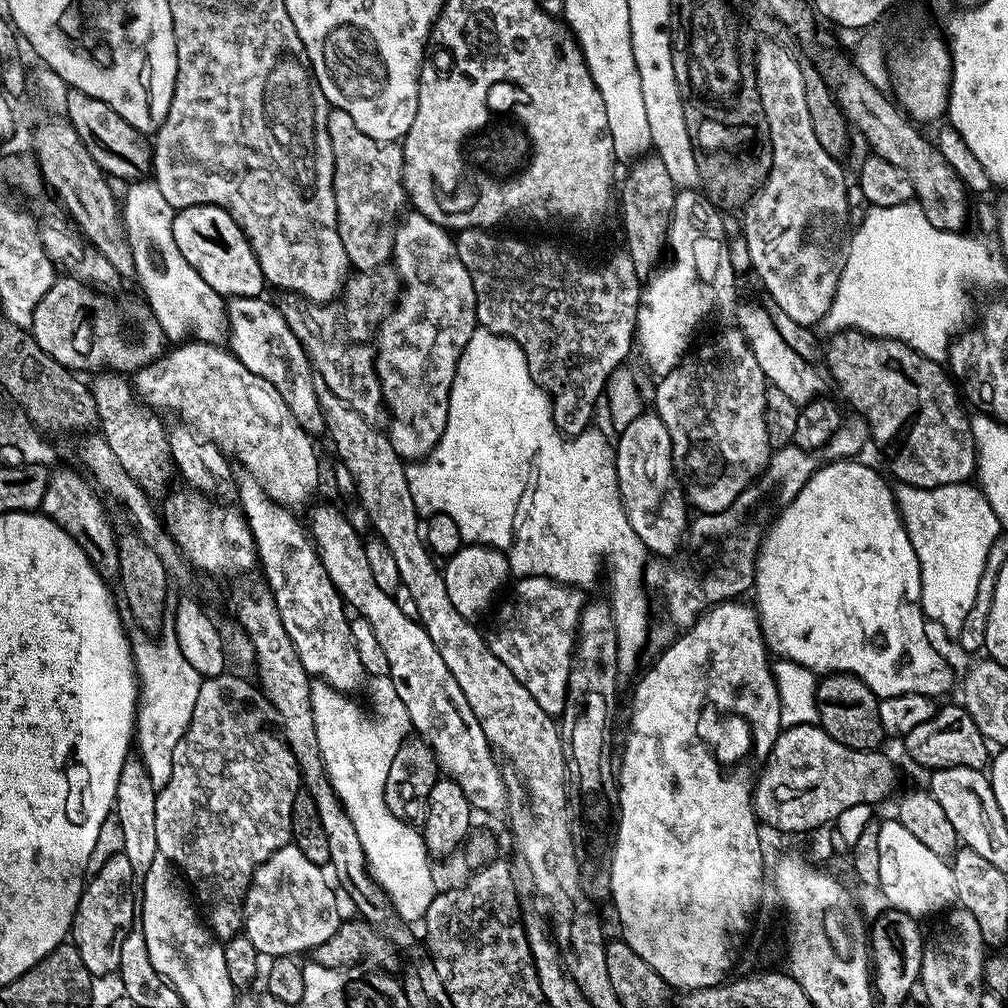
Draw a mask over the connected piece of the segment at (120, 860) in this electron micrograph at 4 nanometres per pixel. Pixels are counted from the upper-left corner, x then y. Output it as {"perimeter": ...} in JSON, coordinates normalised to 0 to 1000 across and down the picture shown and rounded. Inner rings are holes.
{"perimeter":[[[122,847],[109,851],[97,867],[93,867],[84,876],[83,886],[75,900],[71,912],[70,936],[75,938],[85,962],[92,970],[118,965],[121,950],[121,935],[132,924],[137,909],[137,893],[131,889],[131,869],[133,863]]]}

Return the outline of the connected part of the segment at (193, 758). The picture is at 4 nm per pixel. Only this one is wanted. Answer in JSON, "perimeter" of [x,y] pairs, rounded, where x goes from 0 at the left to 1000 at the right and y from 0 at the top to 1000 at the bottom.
{"perimeter":[[[228,669],[199,674],[188,720],[177,740],[173,740],[171,771],[155,788],[155,844],[169,851],[169,855],[179,862],[184,874],[192,882],[193,892],[210,928],[219,935],[233,934],[230,932],[239,928],[242,889],[254,861],[291,832],[289,804],[293,788],[300,782],[297,765],[278,766],[281,762],[291,761],[290,743],[275,727],[274,731],[268,723],[262,722],[266,718],[265,712],[250,703],[246,693],[256,687],[255,680],[251,676],[250,679]]]}

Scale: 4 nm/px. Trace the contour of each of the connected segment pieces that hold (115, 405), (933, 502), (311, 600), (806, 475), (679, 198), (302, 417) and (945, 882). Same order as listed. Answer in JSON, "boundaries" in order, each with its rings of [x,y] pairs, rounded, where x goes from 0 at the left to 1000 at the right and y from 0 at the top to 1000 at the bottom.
{"boundaries":[[[[103,367],[96,373],[99,374],[90,378],[89,384],[95,400],[97,423],[103,427],[102,436],[109,446],[113,446],[113,454],[121,458],[121,466],[125,466],[125,470],[129,470],[129,474],[133,474],[133,478],[137,478],[144,488],[154,490],[161,487],[167,475],[173,472],[164,418],[159,418],[160,414],[135,392],[132,382],[128,378],[126,381],[122,372]]],[[[967,479],[930,480],[927,484],[902,483],[901,496],[894,495],[892,502],[897,514],[897,521],[905,535],[907,546],[913,559],[915,573],[915,601],[922,616],[930,615],[944,629],[951,628],[963,601],[969,592],[970,581],[976,572],[980,561],[980,547],[994,530],[994,521],[990,510],[982,502],[975,487]]],[[[239,467],[234,472],[234,491],[237,507],[250,527],[257,559],[266,569],[265,582],[274,593],[280,617],[294,642],[296,653],[307,672],[316,673],[336,687],[353,688],[362,682],[363,656],[349,631],[350,616],[337,587],[327,577],[303,521],[291,505],[273,500],[256,474]]],[[[790,438],[771,443],[757,468],[743,484],[732,490],[732,494],[728,494],[728,498],[724,498],[724,502],[715,508],[691,511],[691,516],[689,513],[686,517],[682,525],[683,537],[672,550],[671,557],[644,555],[641,561],[642,582],[652,583],[659,590],[659,599],[669,614],[676,615],[676,620],[686,620],[700,601],[737,592],[737,587],[747,582],[750,554],[758,532],[779,502],[788,498],[792,486],[800,482],[811,463],[809,450],[793,444]]],[[[672,189],[667,216],[661,226],[661,242],[664,247],[667,245],[667,259],[660,266],[652,265],[643,274],[635,291],[635,307],[631,313],[629,341],[633,353],[635,349],[640,363],[651,375],[670,369],[688,344],[690,328],[709,310],[718,310],[731,301],[732,271],[726,263],[726,249],[722,247],[713,208],[697,189]]],[[[231,294],[225,299],[225,344],[234,352],[236,359],[244,363],[244,367],[264,375],[264,379],[273,383],[276,391],[280,391],[284,403],[288,403],[288,411],[296,415],[301,425],[313,427],[322,418],[317,408],[317,389],[310,358],[306,355],[300,337],[298,342],[293,327],[286,322],[285,315],[268,299],[262,297],[258,294]]],[[[891,812],[885,813],[883,819],[887,823],[886,827],[883,827],[883,819],[879,815],[873,815],[870,820],[873,839],[876,842],[872,855],[871,881],[872,884],[875,883],[879,897],[910,911],[939,904],[948,895],[946,893],[950,883],[952,884],[947,860],[941,854],[939,856],[926,838],[911,832]]]]}

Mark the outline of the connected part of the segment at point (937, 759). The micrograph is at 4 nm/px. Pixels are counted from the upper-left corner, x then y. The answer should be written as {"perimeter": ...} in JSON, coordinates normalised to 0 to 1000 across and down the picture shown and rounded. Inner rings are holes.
{"perimeter":[[[951,697],[930,701],[929,707],[919,716],[911,716],[907,724],[896,731],[895,737],[901,741],[901,746],[913,758],[918,758],[921,764],[931,762],[967,762],[975,763],[981,757],[981,735],[977,734],[974,724],[966,716],[959,702]]]}

